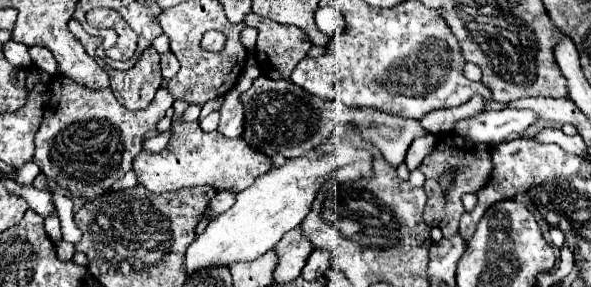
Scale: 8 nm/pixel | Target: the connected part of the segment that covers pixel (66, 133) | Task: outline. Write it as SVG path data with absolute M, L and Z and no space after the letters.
M52 79L50 109L44 115L44 123L34 135L34 163L56 185L68 189L72 197L86 201L102 195L114 181L124 177L132 169L132 161L142 151L142 135L146 129L154 129L156 121L164 117L172 107L174 97L168 87L156 91L154 101L140 111L128 111L122 107L110 89L86 91L68 79Z

